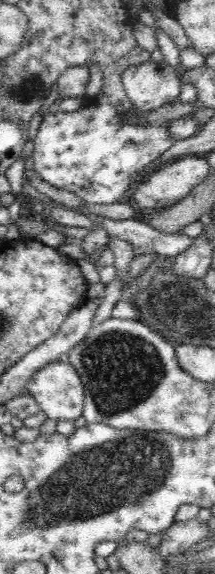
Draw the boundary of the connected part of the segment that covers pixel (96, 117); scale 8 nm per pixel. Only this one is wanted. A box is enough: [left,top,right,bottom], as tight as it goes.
[34,93,176,205]

